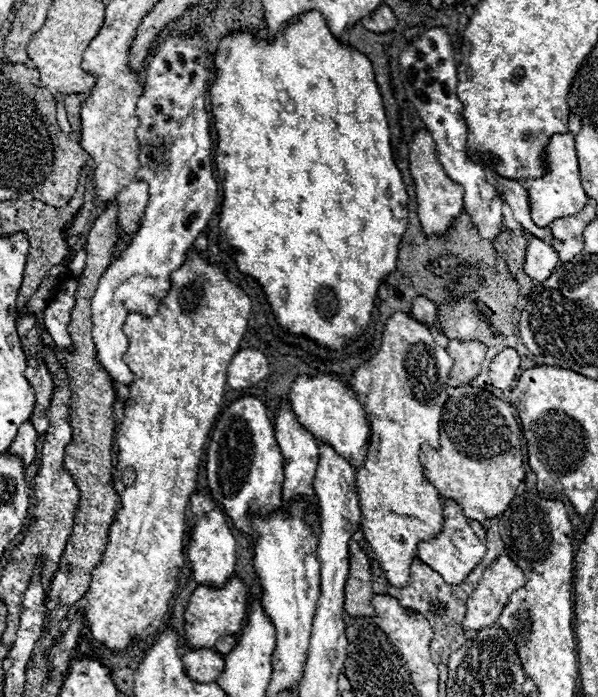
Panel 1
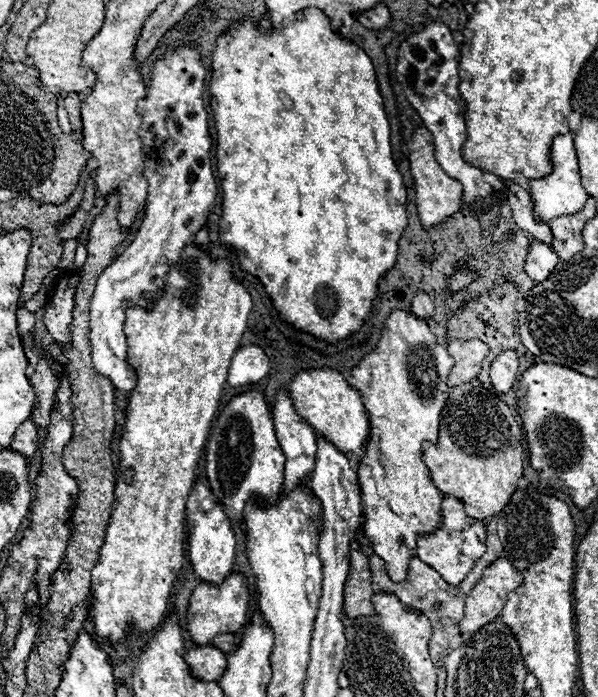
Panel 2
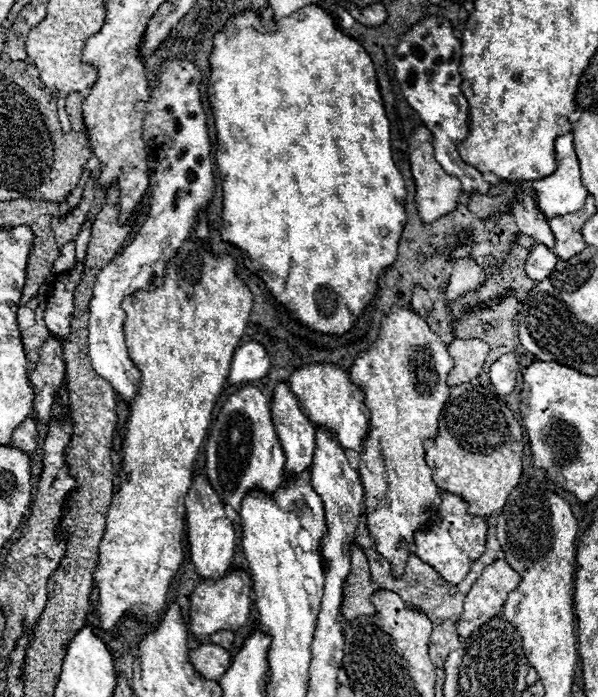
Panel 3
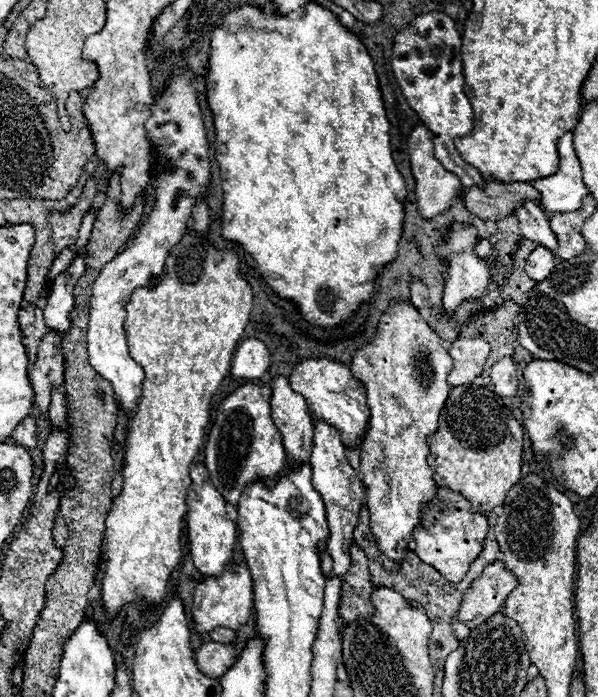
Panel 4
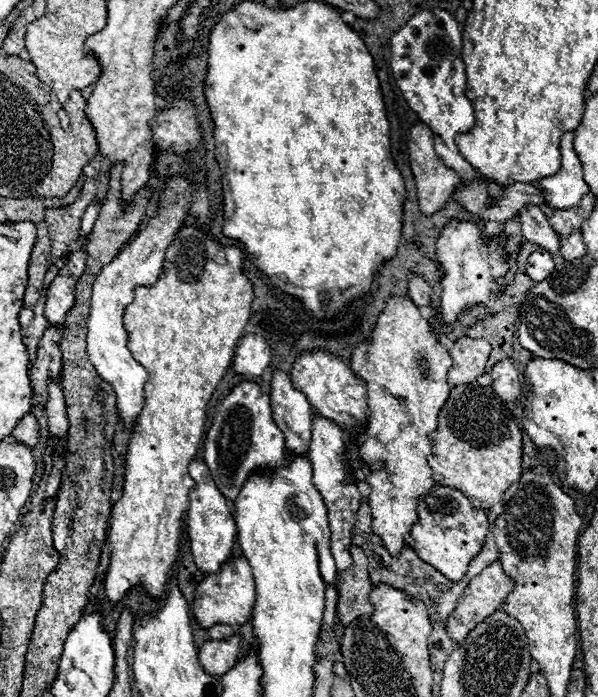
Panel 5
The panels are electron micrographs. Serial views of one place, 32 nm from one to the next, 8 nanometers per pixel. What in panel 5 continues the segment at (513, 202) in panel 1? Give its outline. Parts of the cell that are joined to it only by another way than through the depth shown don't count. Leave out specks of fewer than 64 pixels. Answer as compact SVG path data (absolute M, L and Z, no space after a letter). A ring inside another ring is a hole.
M528 206L524 212L520 212L518 218L522 224L522 234L528 242L534 242L540 248L544 248L546 252L550 252L552 256L558 256L560 238L552 230L552 226L548 224L548 216L540 208Z

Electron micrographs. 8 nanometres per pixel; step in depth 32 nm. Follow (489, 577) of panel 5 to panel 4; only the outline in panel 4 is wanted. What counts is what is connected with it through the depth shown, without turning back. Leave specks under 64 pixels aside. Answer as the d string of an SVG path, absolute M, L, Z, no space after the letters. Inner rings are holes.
M500 560L492 562L484 572L472 580L472 586L464 592L460 610L452 618L452 632L462 642L476 626L496 614L508 594L516 588L516 578L506 572Z

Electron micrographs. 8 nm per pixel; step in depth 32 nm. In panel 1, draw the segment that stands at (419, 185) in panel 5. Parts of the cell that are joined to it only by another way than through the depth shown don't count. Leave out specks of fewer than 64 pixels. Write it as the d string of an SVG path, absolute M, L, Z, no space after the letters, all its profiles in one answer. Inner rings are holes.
M426 128L418 130L410 144L410 172L414 178L414 186L416 186L416 202L418 202L418 218L422 224L424 234L432 234L432 232L440 232L444 234L448 230L448 224L462 212L464 202L462 202L462 186L454 184L454 180L450 180L446 176L446 172L442 170L440 162L436 160L436 144L430 136L430 132Z

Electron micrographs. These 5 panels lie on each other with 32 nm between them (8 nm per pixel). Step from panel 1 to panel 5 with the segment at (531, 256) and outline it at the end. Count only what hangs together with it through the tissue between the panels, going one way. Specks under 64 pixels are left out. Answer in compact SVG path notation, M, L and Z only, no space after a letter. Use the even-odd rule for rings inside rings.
M538 248L534 254L530 254L528 264L526 264L526 274L534 282L546 280L552 272L554 272L554 260L548 252L544 252L544 248Z

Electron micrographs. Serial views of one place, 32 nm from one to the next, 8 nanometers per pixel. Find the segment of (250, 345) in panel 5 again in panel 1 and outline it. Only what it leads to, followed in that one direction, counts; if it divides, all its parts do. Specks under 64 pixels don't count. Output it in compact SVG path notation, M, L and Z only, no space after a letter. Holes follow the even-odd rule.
M242 348L228 366L228 386L234 390L246 390L268 376L268 360L256 348Z

